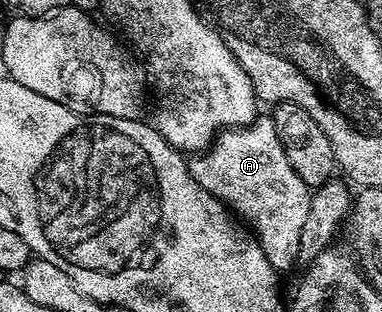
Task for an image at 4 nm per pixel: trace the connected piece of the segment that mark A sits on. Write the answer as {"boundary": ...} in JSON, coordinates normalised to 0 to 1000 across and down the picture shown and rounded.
{"boundary":[[[678,369],[660,397],[631,413],[589,417],[547,478],[495,506],[492,538],[503,574],[513,574],[534,612],[552,619],[652,724],[717,862],[746,869],[780,837],[785,737],[796,728],[796,702],[806,702],[817,606],[785,574],[785,561],[775,561],[775,548],[764,548],[764,522],[754,522],[754,497],[743,497],[743,471],[733,471],[715,372]]]}

